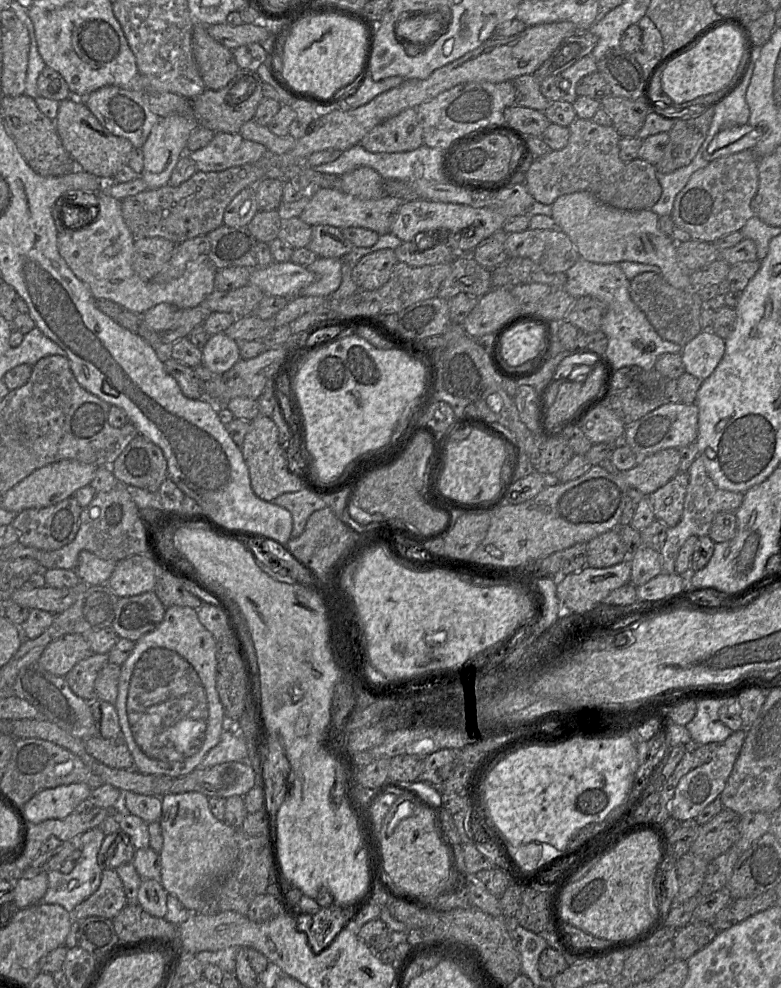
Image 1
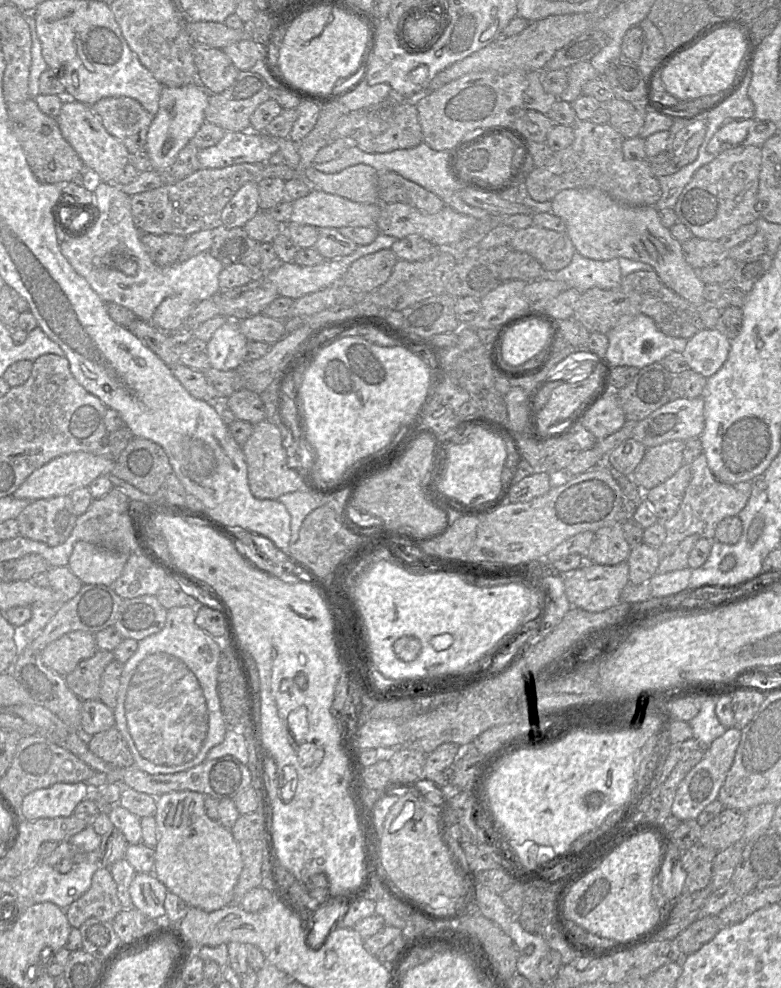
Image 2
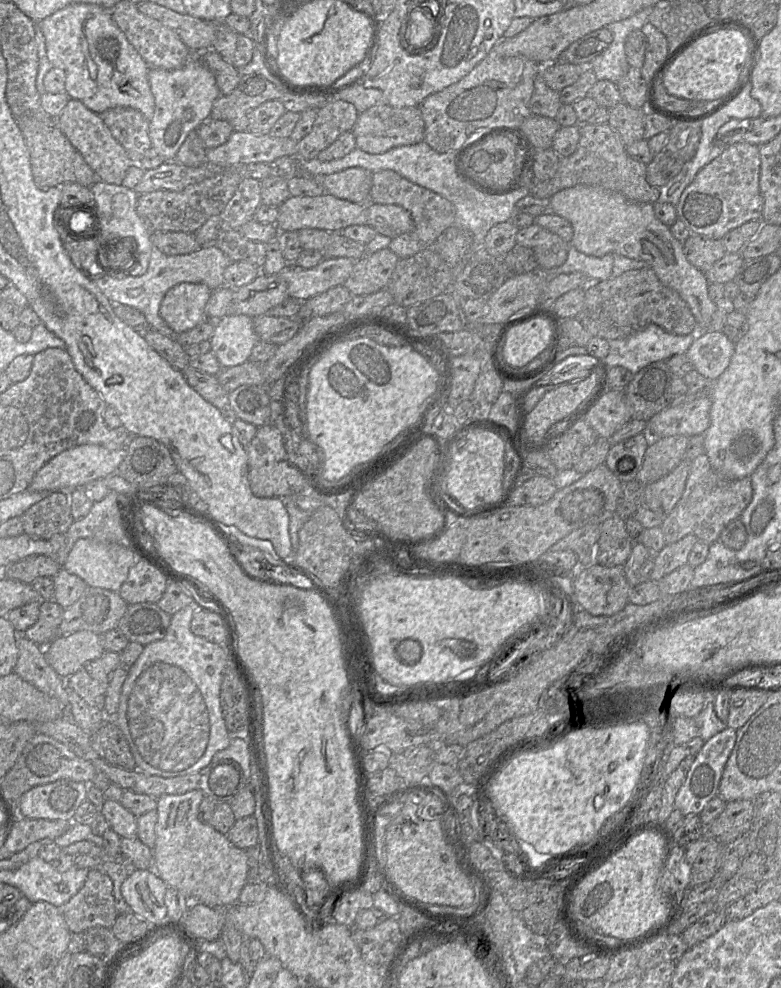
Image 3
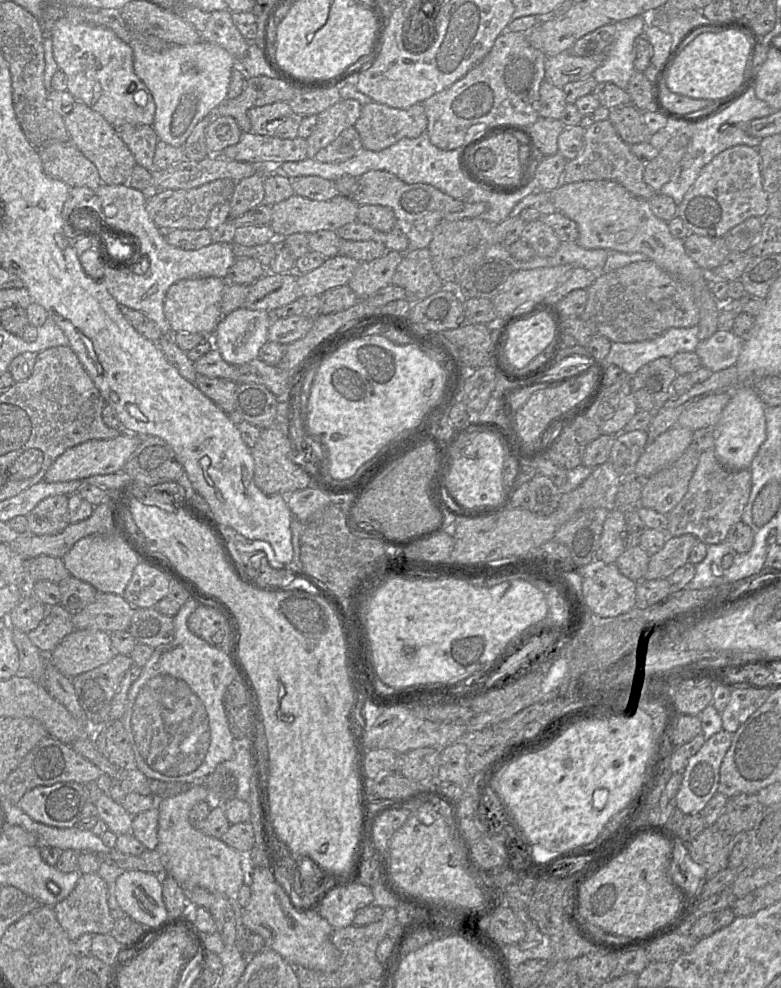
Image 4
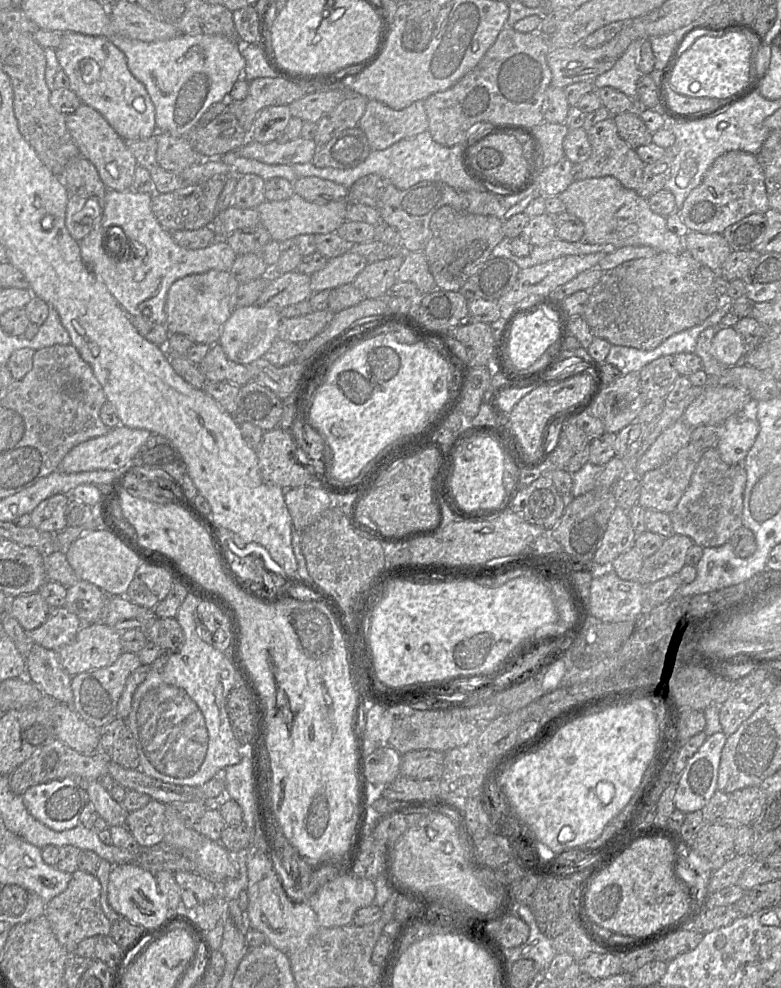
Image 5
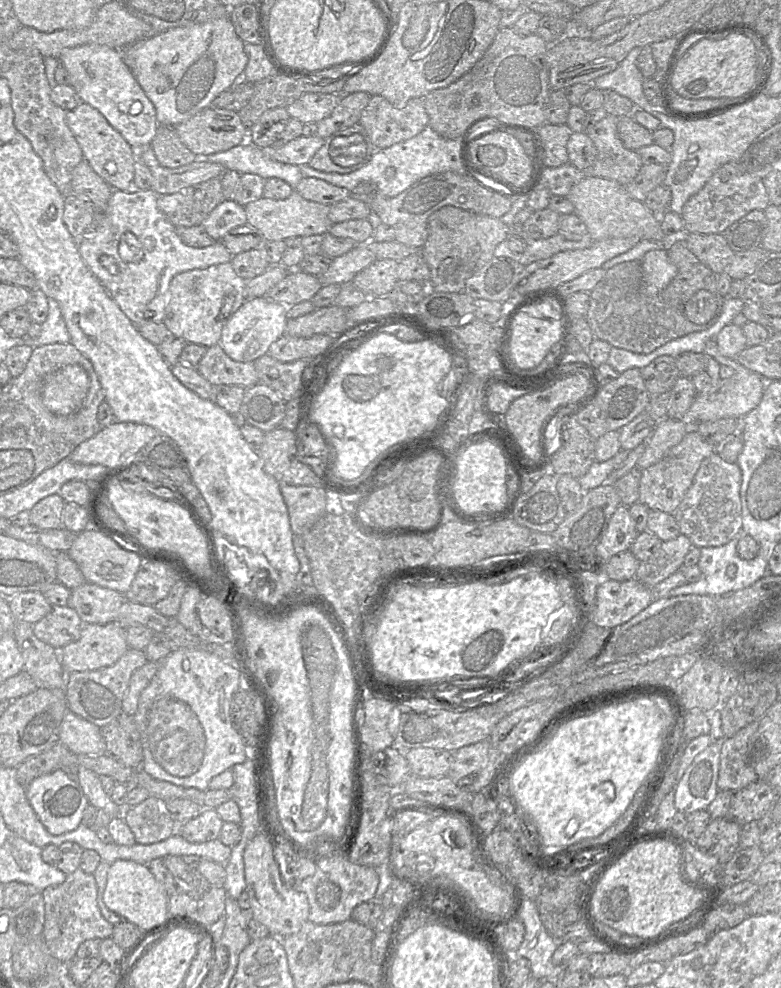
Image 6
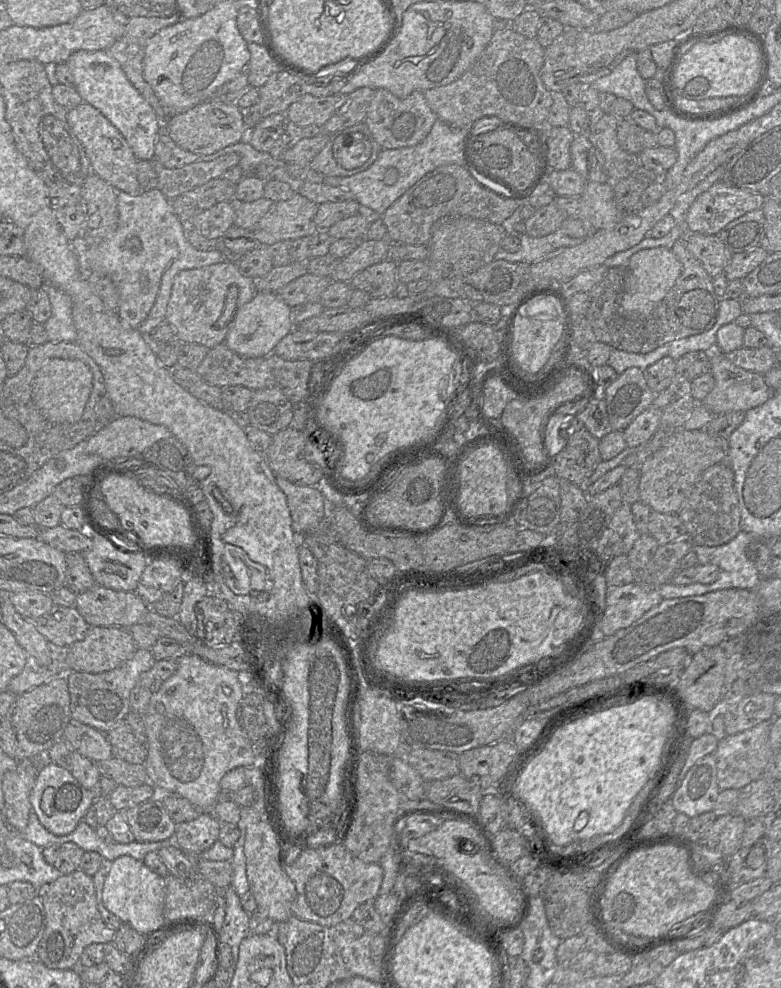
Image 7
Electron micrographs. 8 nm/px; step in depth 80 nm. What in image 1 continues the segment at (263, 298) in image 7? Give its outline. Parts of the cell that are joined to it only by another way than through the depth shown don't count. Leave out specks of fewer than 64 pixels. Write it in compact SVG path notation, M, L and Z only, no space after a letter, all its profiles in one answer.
M225 332L211 335L201 350L202 365L211 372L222 375L241 359L239 346L240 343Z

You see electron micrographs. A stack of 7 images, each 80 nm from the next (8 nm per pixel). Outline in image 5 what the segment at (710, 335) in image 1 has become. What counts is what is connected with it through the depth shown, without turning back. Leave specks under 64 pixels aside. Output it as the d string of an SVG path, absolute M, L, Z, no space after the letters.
M718 327L713 339L713 355L722 365L733 367L742 363L748 349L734 327Z

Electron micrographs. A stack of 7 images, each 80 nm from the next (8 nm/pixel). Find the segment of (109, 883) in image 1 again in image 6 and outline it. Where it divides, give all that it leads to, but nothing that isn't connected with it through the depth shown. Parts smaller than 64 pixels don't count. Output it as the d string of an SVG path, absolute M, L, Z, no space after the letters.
M80 868L67 875L66 880L58 886L50 886L43 890L42 896L45 905L45 922L42 933L48 953L63 964L69 964L76 958L79 946L90 939L102 940L110 938L113 934L111 923L106 921L101 914L97 903L97 885L93 874L87 874Z

